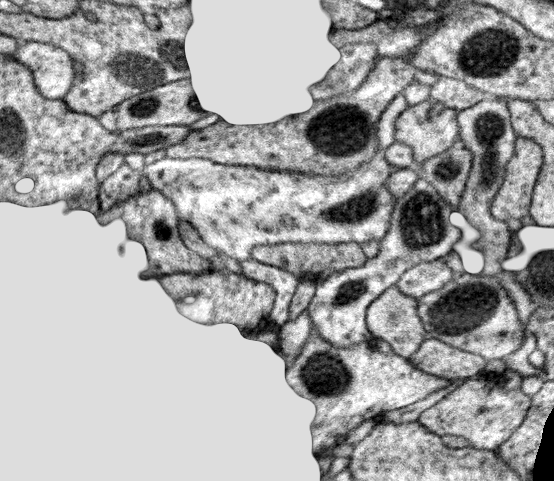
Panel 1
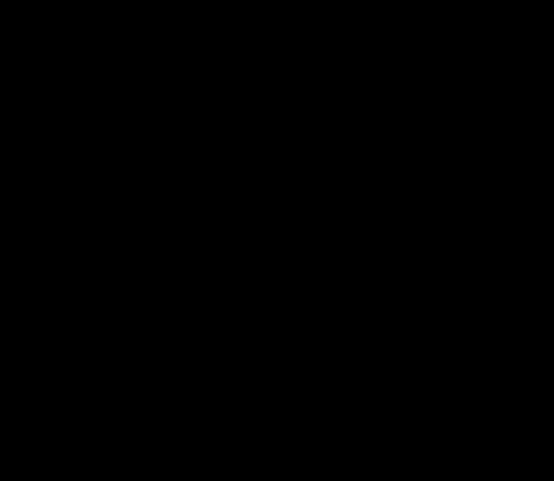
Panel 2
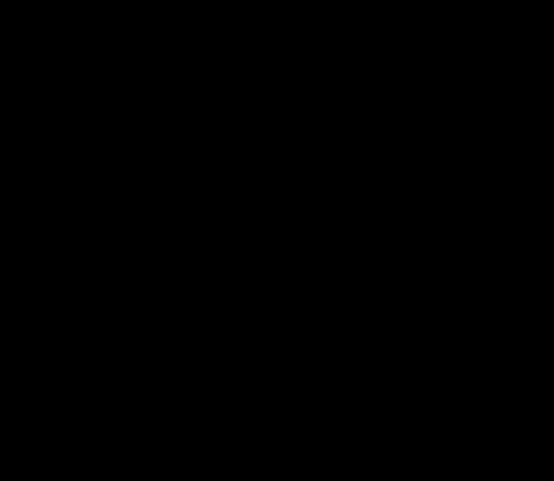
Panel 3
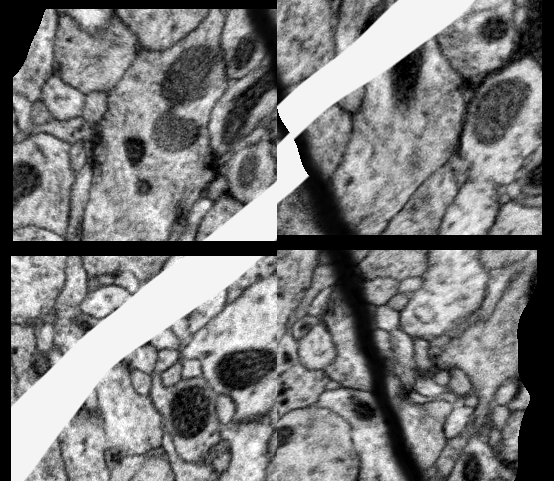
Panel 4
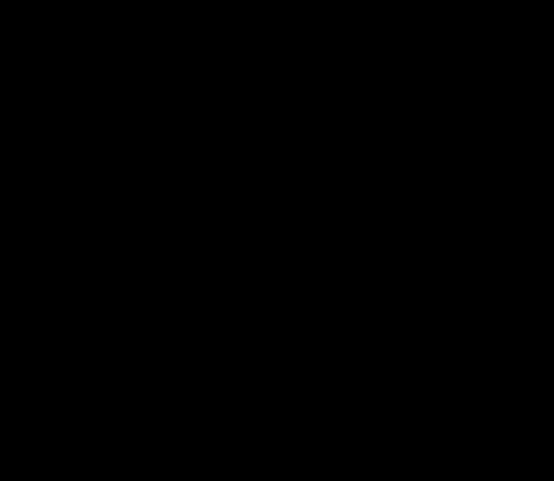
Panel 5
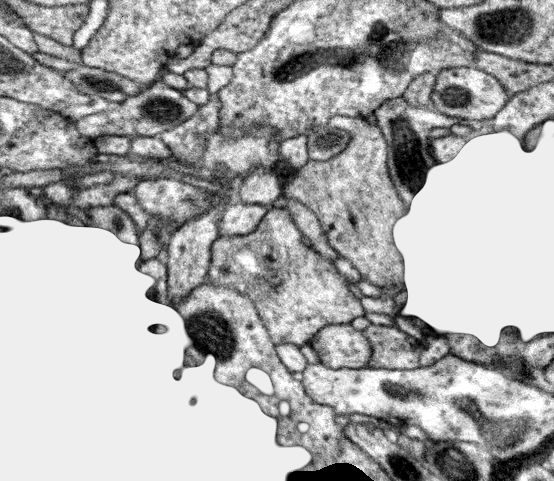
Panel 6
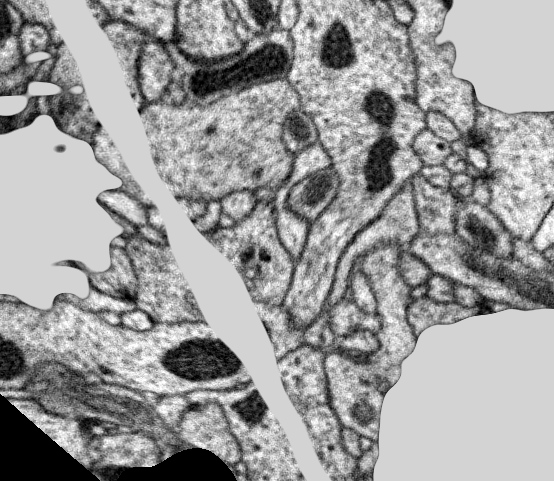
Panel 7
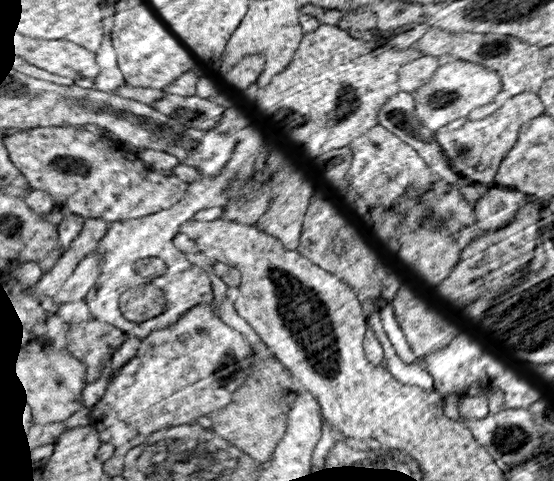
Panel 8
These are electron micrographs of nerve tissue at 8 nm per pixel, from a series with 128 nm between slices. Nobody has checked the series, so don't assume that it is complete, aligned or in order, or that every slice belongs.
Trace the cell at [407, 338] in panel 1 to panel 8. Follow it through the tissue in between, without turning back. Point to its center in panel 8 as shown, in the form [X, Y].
[185, 371]

